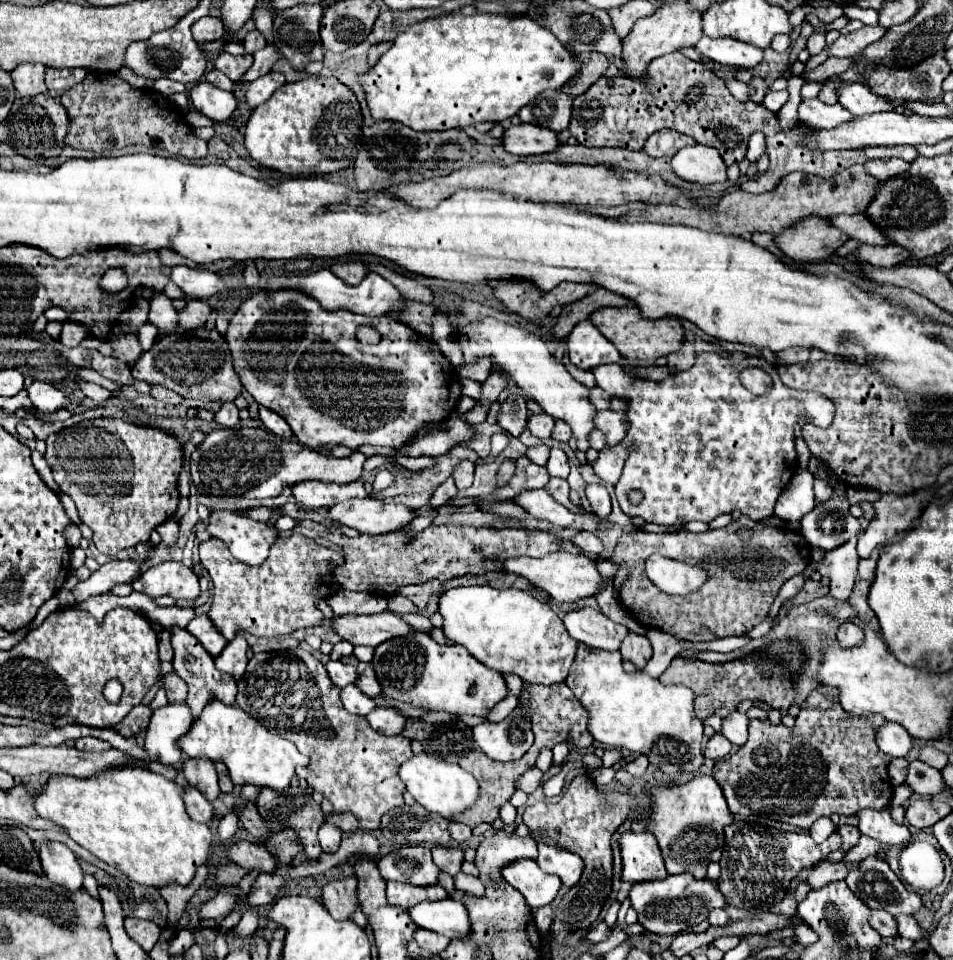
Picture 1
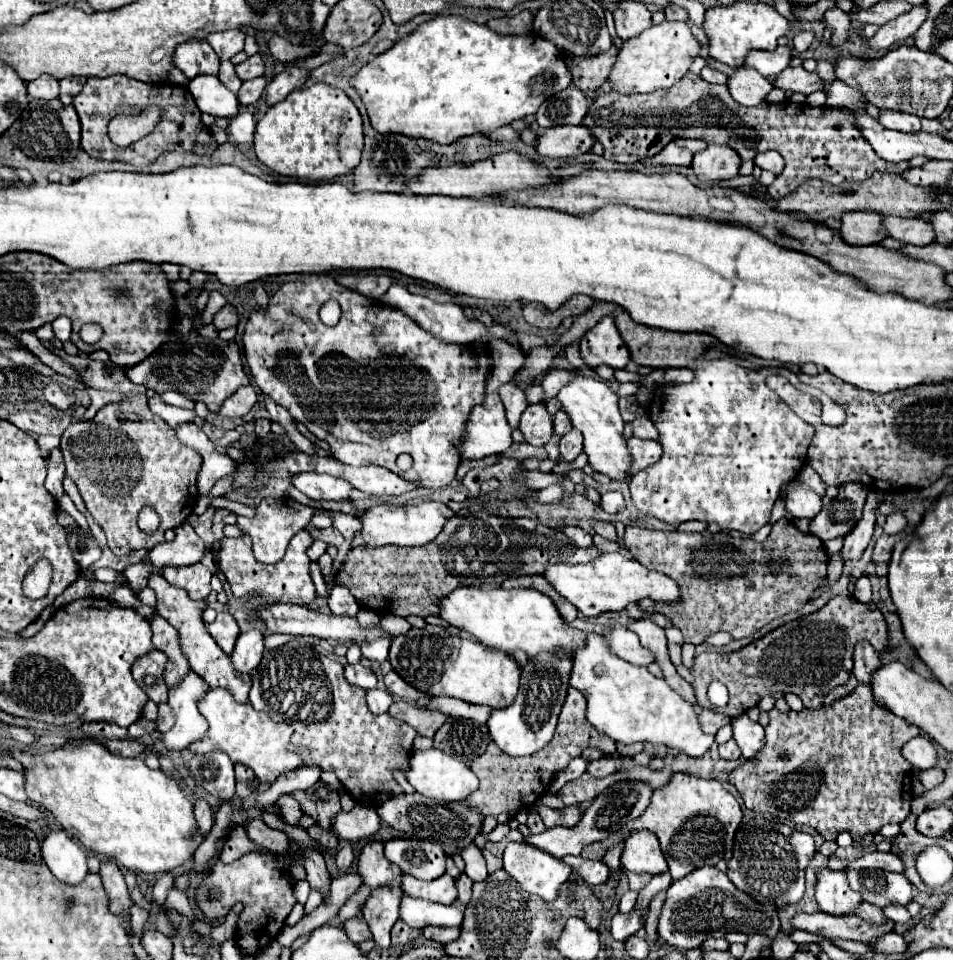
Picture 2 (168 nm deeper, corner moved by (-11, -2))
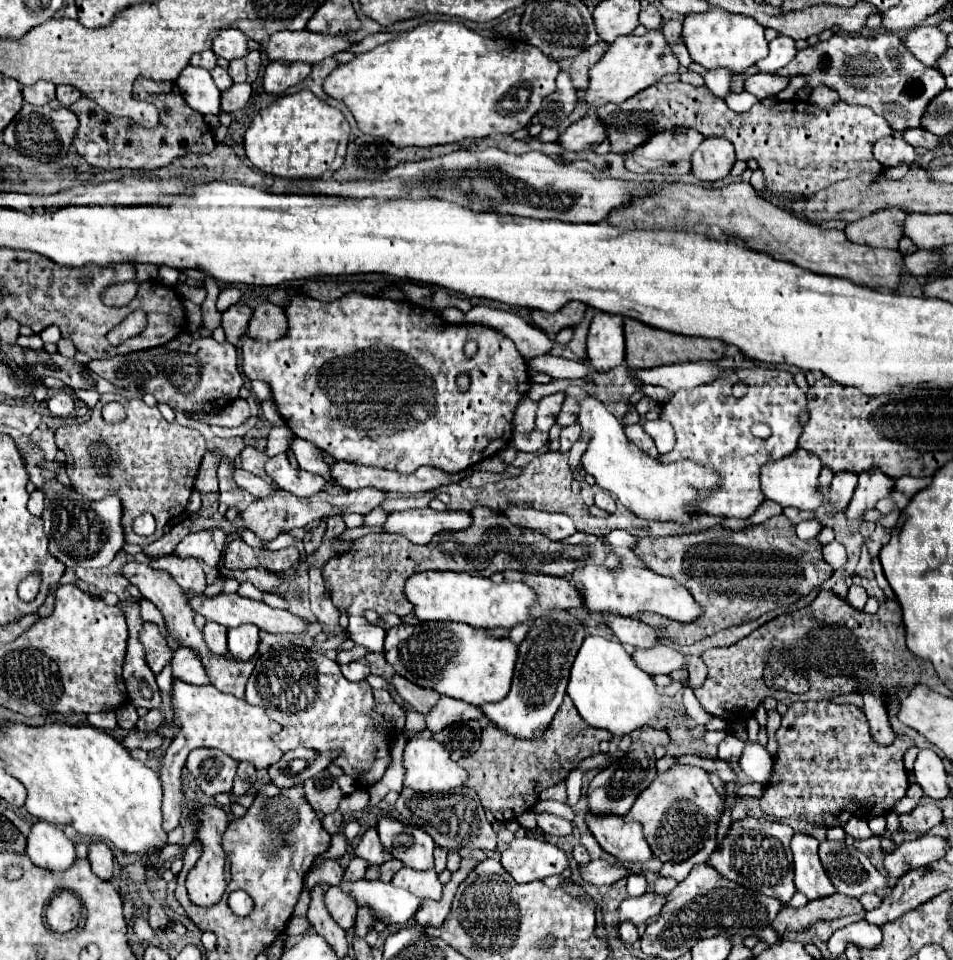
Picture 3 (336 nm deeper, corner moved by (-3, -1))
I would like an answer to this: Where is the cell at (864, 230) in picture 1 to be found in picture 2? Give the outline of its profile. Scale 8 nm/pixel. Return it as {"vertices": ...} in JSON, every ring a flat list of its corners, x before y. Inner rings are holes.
{"vertices":[[885,216,883,222,883,232,889,238,895,238,903,244,915,244,915,246,925,246,935,240,935,232,931,224,923,218,897,218,897,216]]}

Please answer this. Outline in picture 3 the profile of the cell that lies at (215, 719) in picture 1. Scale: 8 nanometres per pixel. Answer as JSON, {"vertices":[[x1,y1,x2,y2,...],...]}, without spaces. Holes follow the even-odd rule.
{"vertices":[[173,681,171,687,171,699,173,699,173,707,175,707,175,721,179,723,179,733,175,735,173,743,167,747,165,757,163,757,163,767,161,767,161,782,163,791,165,791,165,799,163,799,163,829,165,833,171,833,181,819,181,809,183,809,183,793,181,793,181,769,187,761,187,755,197,749,197,747,215,747,221,749,223,753,227,753,233,759,239,761,253,761,257,769,265,769,273,763,277,763,283,757,283,751,273,743,273,735,279,731,279,723,271,721,271,717,261,709,261,707,253,707,249,705,245,699,237,699,235,695,229,693,221,693,215,685,189,685,183,681]]}

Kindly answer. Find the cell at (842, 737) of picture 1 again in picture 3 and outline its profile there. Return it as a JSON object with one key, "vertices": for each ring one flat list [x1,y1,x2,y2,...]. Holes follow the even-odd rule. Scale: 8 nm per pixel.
{"vertices":[[807,701,793,703,775,733,779,751,775,755,775,767,769,785,761,797,761,809,777,819,799,817,805,821,823,821,823,813,839,815,841,811,851,811,857,817,885,815,891,807,905,797,909,781,903,767,903,753,913,745,907,735,895,739,889,747,879,747,869,733,869,723,865,713,855,705,835,705,831,701]]}

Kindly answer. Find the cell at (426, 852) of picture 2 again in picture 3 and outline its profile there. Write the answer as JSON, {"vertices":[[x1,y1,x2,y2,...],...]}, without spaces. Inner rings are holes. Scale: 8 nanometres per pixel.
{"vertices":[[379,817,377,831,383,847,399,861,411,869,433,869,433,849,435,841,417,827,399,823,393,817]]}

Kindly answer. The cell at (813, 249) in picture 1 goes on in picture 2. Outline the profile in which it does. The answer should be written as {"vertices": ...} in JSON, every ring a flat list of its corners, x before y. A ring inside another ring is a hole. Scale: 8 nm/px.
{"vertices":[[847,212,841,216,841,238,851,246,877,244,885,238,881,230,881,216,875,212]]}

